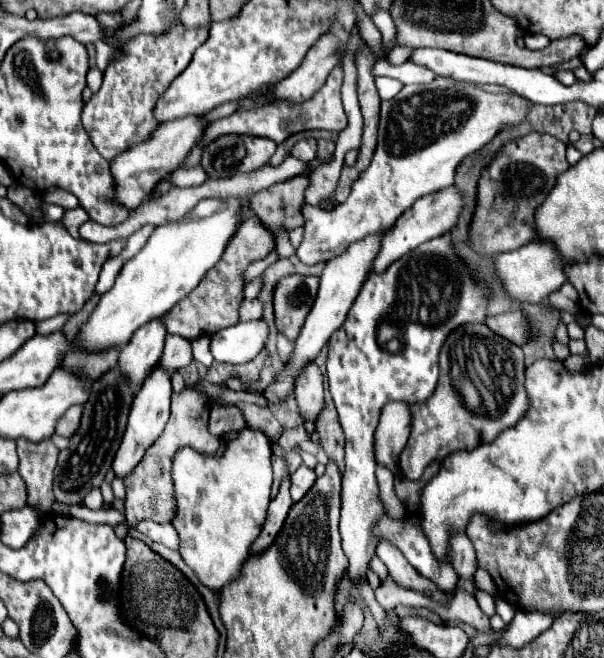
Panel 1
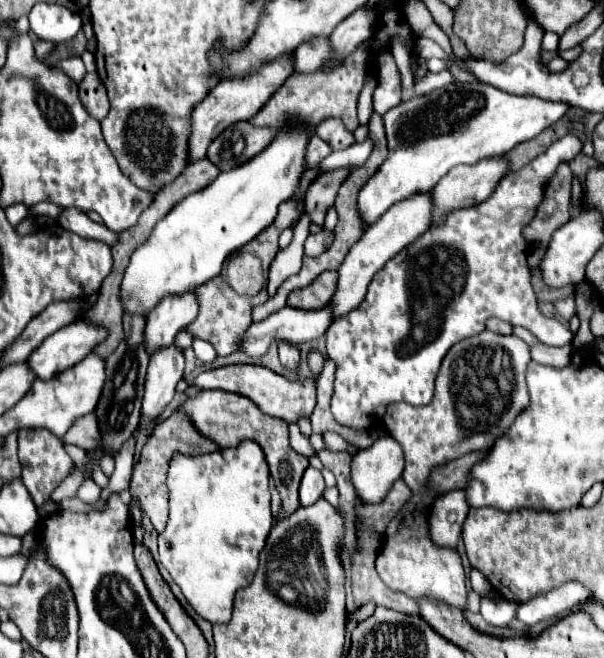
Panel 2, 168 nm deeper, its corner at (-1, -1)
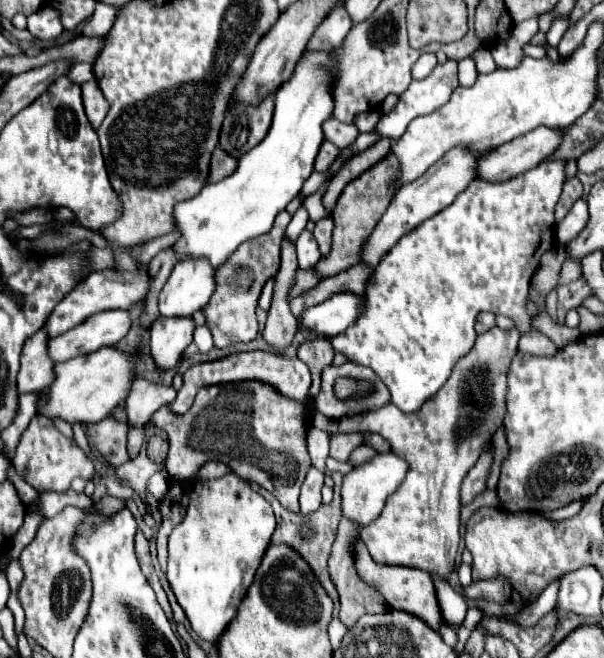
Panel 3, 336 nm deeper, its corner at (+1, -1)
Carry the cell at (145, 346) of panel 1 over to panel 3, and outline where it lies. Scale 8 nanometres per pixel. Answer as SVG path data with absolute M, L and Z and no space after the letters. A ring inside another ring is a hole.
M180 261L158 297L164 317L188 317L204 307L214 293L216 269L208 261Z

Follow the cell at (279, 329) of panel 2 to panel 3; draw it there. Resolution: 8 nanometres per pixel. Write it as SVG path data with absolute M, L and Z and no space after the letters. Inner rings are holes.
M354 293L334 295L328 301L306 309L300 317L300 325L320 335L334 337L336 333L344 333L348 325L356 323L356 315L360 315L360 301L364 301L364 297Z

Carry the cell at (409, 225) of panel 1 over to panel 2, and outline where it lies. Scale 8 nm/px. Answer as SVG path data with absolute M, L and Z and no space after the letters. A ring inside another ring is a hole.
M494 157L494 159L484 159L472 167L460 165L460 167L454 167L450 173L446 173L446 177L442 177L442 181L430 193L430 197L432 197L432 225L440 225L444 221L444 217L450 215L454 209L468 209L474 203L486 201L490 197L490 193L496 189L498 181L502 179L506 165L508 163L502 157Z

